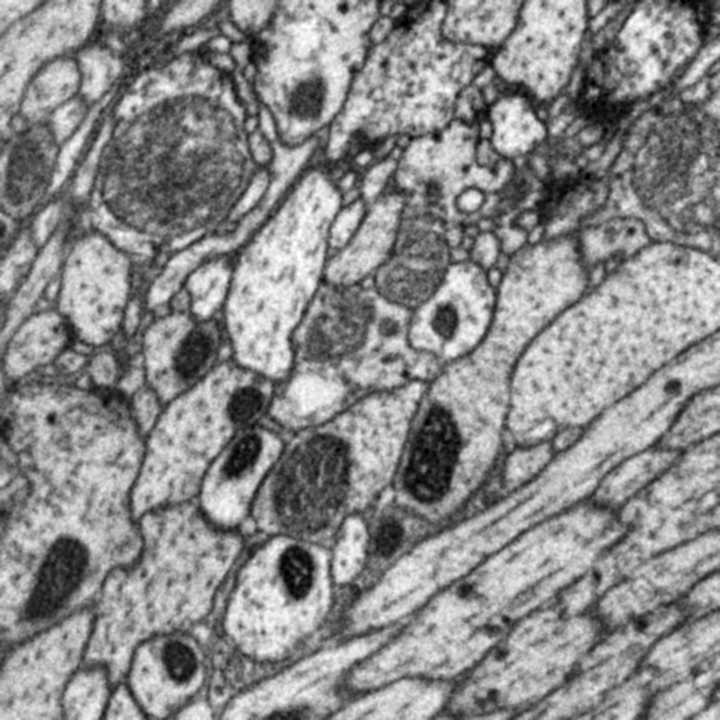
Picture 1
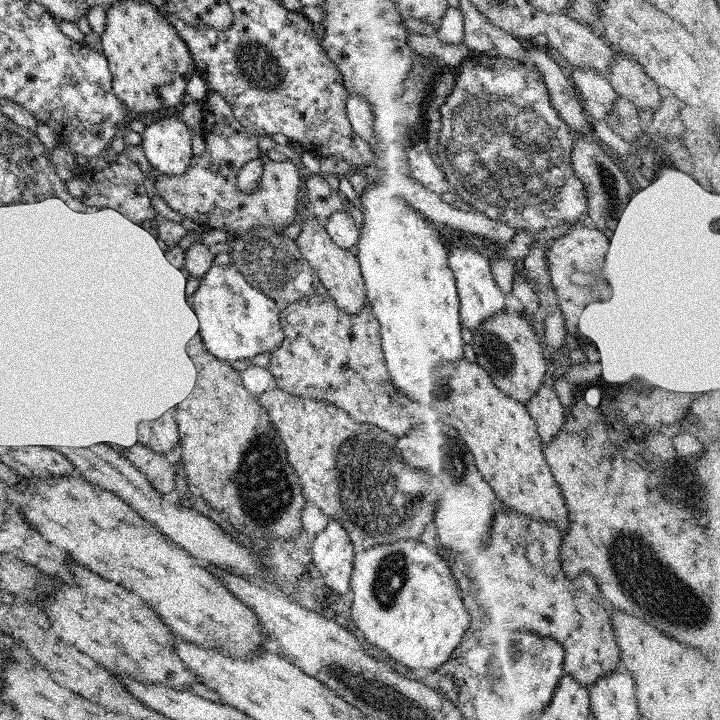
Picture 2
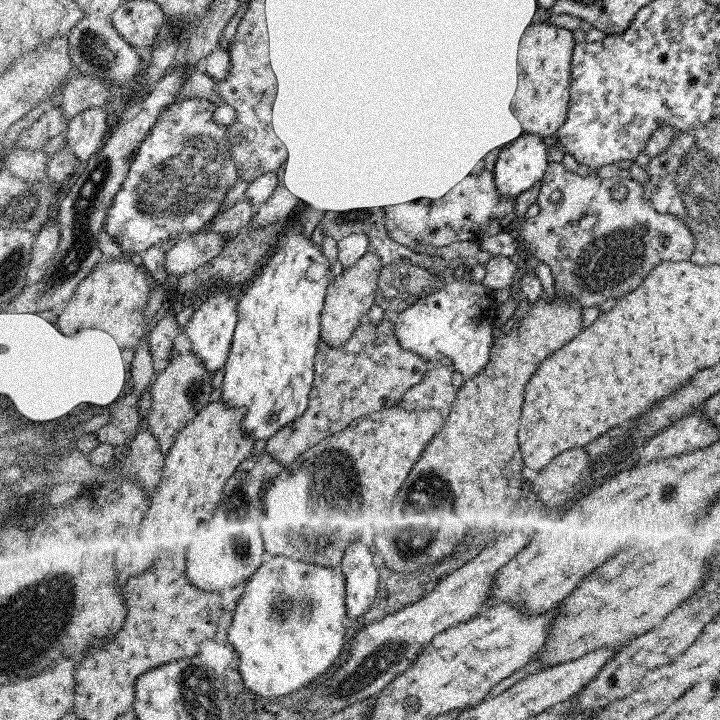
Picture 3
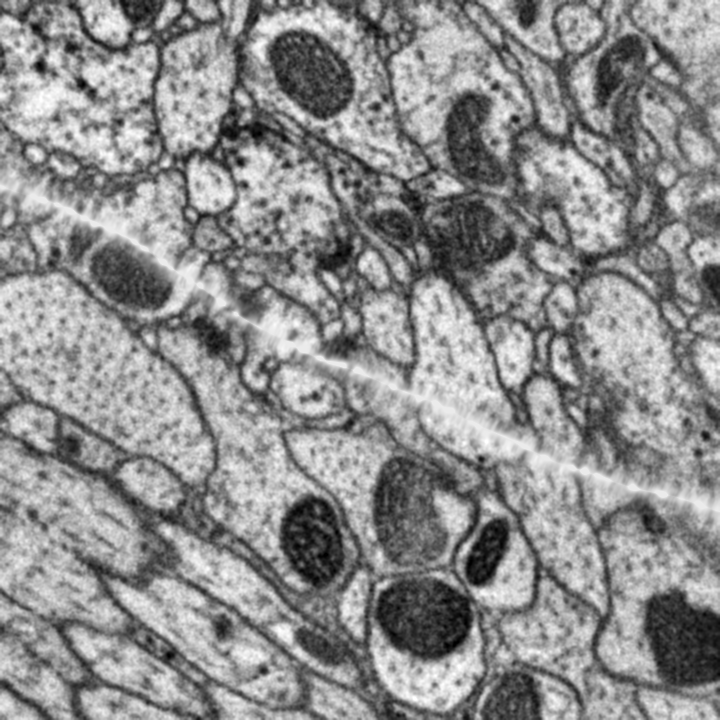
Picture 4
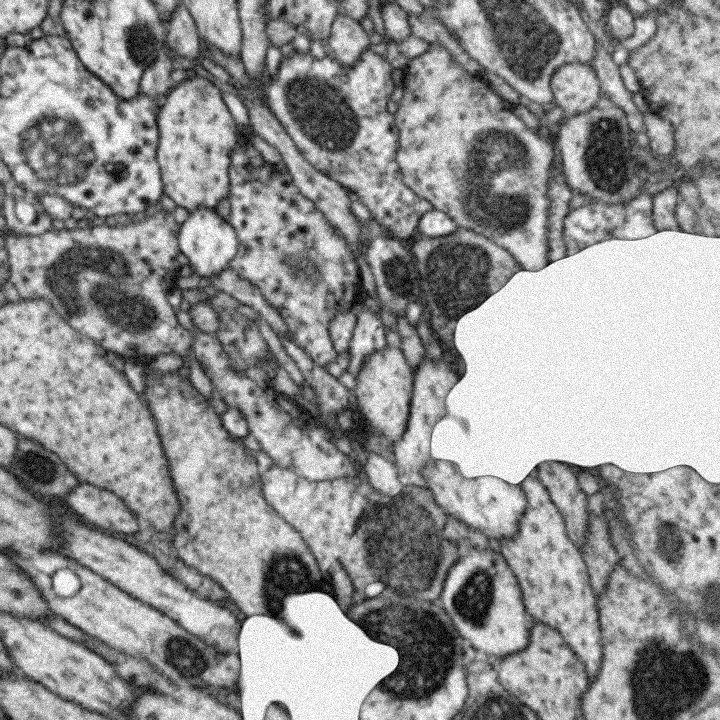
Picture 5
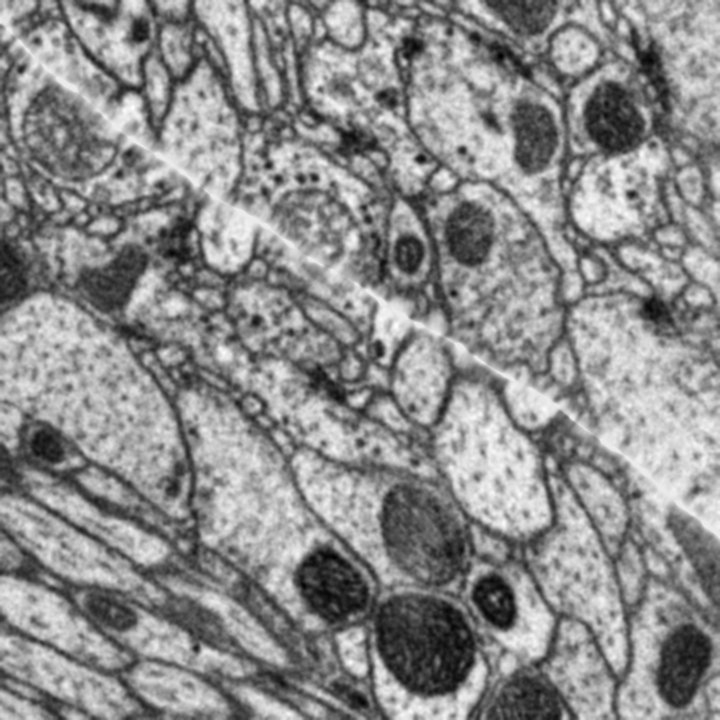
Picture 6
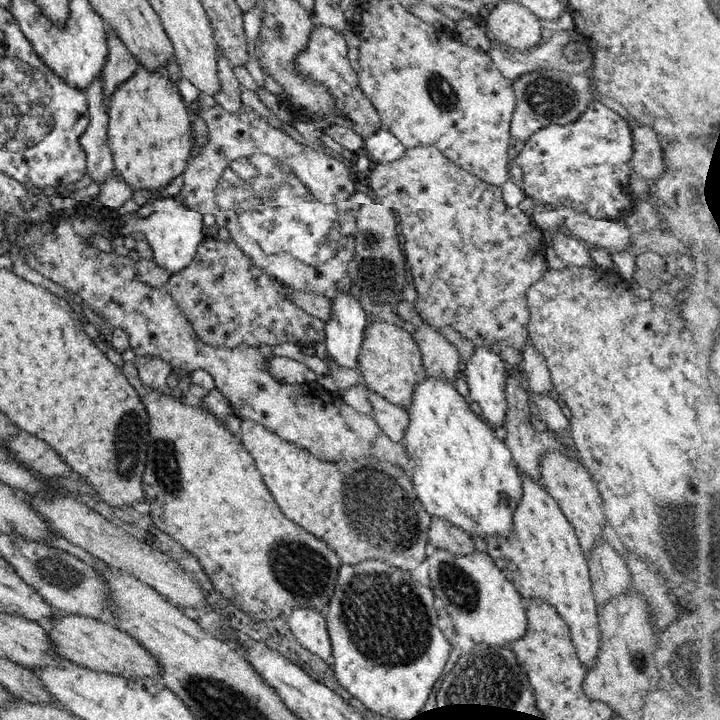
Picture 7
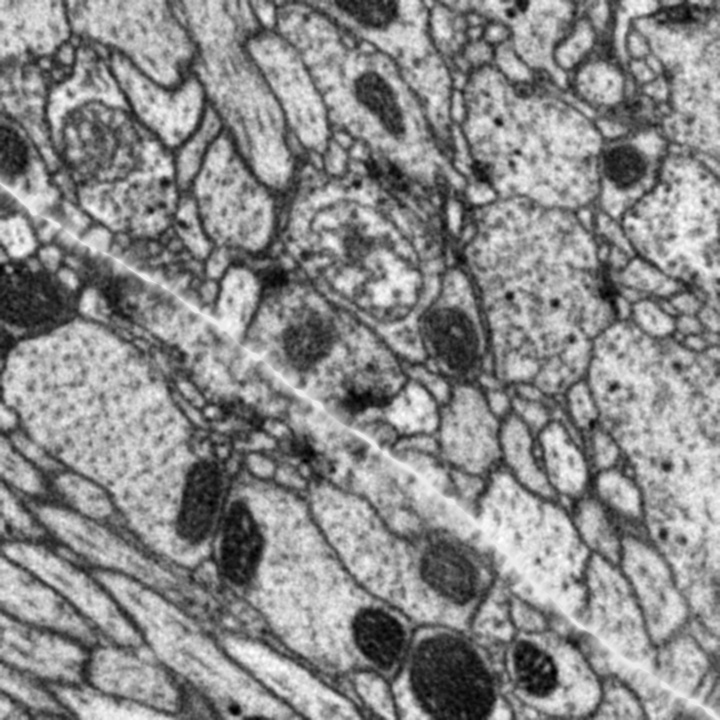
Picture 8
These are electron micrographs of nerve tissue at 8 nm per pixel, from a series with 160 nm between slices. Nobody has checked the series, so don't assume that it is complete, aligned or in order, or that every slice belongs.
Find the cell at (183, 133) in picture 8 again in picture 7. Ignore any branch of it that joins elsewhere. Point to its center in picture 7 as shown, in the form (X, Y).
(77, 53)

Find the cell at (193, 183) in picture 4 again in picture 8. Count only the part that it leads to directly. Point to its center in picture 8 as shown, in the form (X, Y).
(239, 291)

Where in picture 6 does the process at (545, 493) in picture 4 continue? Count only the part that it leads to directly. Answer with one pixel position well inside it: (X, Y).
(575, 577)

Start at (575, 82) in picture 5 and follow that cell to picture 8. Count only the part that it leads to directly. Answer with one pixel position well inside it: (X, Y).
(602, 83)

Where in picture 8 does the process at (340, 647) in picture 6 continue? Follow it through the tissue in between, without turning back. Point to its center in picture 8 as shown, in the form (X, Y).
(375, 693)

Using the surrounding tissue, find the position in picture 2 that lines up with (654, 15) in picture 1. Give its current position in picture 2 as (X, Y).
(25, 16)

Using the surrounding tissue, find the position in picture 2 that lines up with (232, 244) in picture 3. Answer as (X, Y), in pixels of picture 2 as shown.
(458, 224)

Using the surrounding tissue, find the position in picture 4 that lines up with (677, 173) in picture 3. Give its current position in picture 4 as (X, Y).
(44, 171)

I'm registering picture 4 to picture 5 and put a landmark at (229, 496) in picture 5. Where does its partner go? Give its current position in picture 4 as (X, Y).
(256, 467)

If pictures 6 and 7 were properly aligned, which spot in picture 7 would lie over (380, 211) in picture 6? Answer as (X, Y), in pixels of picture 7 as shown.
(325, 182)

